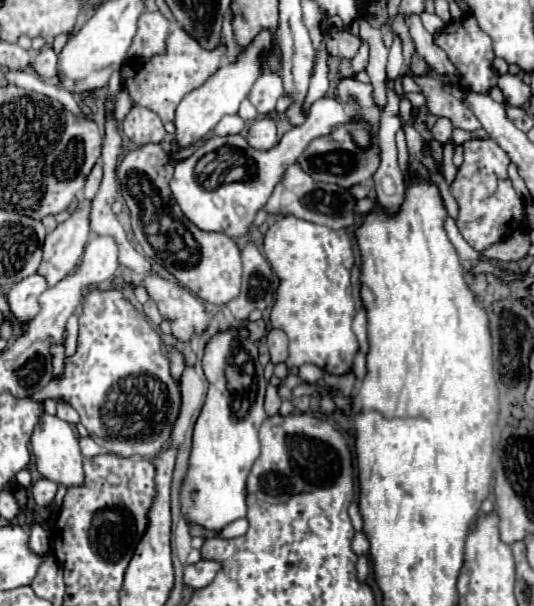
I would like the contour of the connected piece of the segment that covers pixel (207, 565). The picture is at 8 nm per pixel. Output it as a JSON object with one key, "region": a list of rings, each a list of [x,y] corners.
{"region":[[[200,560],[198,564],[192,564],[192,566],[186,566],[184,570],[184,584],[198,590],[198,588],[204,588],[208,586],[216,572],[220,570],[218,562],[212,562],[212,560]]]}

